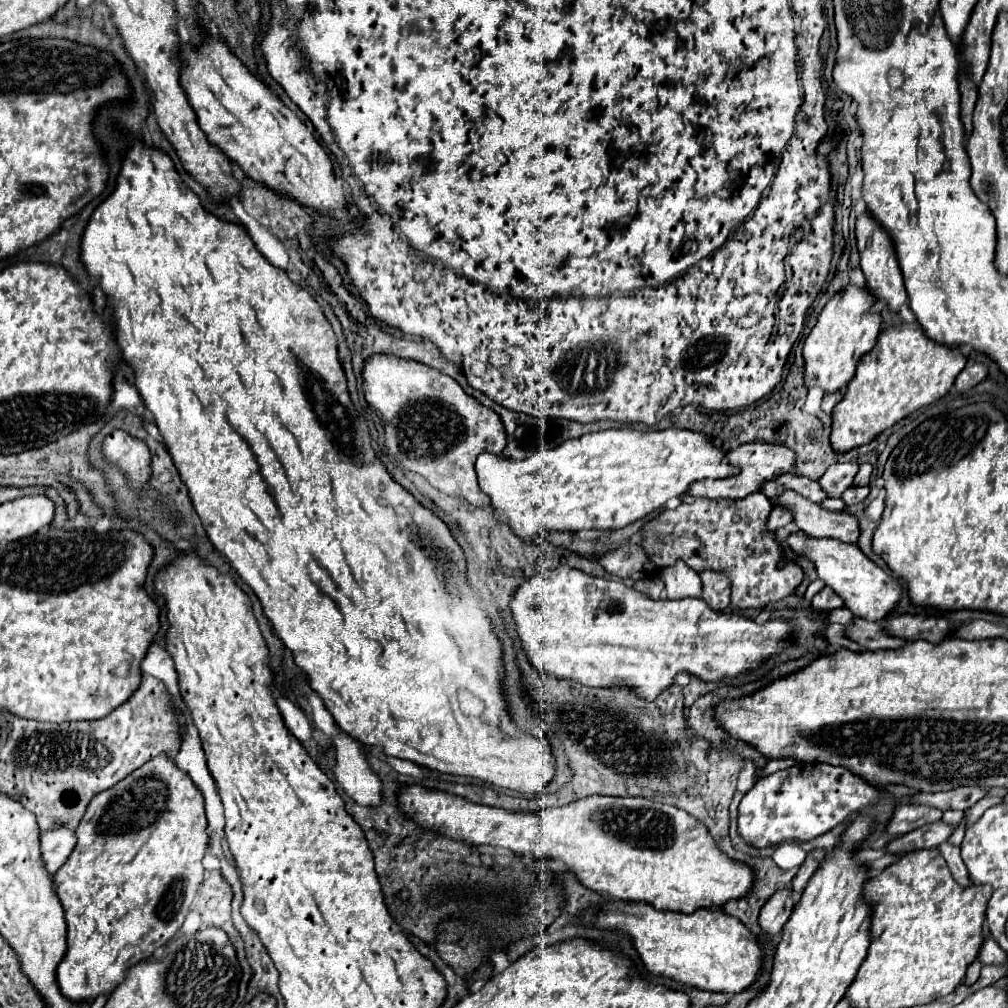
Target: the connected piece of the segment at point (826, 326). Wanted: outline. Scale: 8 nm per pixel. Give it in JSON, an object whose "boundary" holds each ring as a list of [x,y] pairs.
{"boundary":[[[850,283],[826,303],[822,313],[818,315],[816,325],[812,327],[810,335],[804,341],[804,359],[806,359],[804,383],[808,389],[820,387],[826,393],[846,389],[860,357],[876,345],[878,333],[882,329],[880,313],[872,311],[876,301],[878,299],[872,295],[870,289]]]}

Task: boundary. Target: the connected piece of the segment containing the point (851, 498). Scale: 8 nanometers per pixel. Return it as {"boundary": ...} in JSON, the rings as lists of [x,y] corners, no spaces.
{"boundary":[[[852,485],[842,493],[842,499],[846,505],[854,505],[854,503],[862,503],[866,497],[870,495],[870,487],[860,487],[860,485]]]}

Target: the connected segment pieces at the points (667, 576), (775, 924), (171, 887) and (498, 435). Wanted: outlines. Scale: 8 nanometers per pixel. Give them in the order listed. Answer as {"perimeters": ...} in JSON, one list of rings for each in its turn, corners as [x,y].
{"perimeters":[[[[678,561],[672,567],[664,567],[660,571],[660,579],[666,585],[666,597],[668,599],[700,597],[700,577],[684,561]]],[[[784,889],[778,891],[768,905],[764,905],[762,913],[760,913],[760,927],[770,935],[770,937],[778,937],[784,923],[788,921],[790,913],[792,913],[794,901],[792,901],[792,891]]],[[[158,755],[158,757],[150,759],[148,763],[144,763],[136,771],[132,771],[128,777],[118,781],[114,787],[98,793],[90,801],[90,805],[88,805],[88,809],[86,809],[86,813],[84,813],[78,829],[76,829],[76,847],[74,847],[72,855],[68,857],[68,861],[64,863],[64,867],[60,867],[58,873],[54,875],[56,893],[62,901],[66,923],[68,923],[68,949],[66,949],[66,955],[60,961],[58,973],[56,973],[58,987],[60,987],[64,997],[68,997],[70,1001],[94,1001],[98,995],[112,993],[114,987],[124,979],[124,973],[132,963],[138,963],[138,961],[150,957],[156,947],[162,947],[164,943],[168,943],[174,937],[174,933],[182,927],[184,917],[186,917],[186,913],[194,901],[194,895],[196,895],[196,891],[204,879],[202,857],[204,857],[206,847],[208,847],[206,825],[208,823],[206,823],[206,815],[204,815],[204,797],[202,797],[200,789],[192,783],[190,775],[180,771],[174,765],[174,761],[168,759],[166,755]]],[[[370,357],[364,365],[364,387],[368,405],[384,423],[388,453],[404,469],[422,475],[434,489],[450,497],[464,497],[474,507],[490,507],[488,495],[478,487],[474,463],[480,453],[502,455],[506,447],[504,425],[492,409],[480,405],[474,397],[466,395],[454,379],[436,373],[436,369],[416,361],[400,361],[398,357]]]]}

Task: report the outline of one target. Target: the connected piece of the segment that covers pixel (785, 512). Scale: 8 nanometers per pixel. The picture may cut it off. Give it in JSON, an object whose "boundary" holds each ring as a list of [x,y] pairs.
{"boundary":[[[778,505],[778,507],[774,507],[772,513],[770,513],[768,529],[770,529],[770,531],[776,531],[776,529],[788,525],[790,521],[792,521],[792,511],[790,511],[788,507],[784,507],[784,505]]]}

